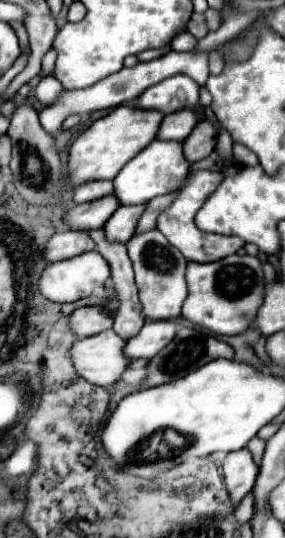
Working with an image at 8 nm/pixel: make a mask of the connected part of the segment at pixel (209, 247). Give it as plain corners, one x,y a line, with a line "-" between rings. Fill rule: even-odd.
192,171
188,181
186,181
186,185
182,187
178,199
158,217
158,225
156,227
190,261
198,261
198,263
218,261
218,259
224,259
226,255
238,253
246,245
246,241
240,239
240,237
226,237
226,235
216,235
216,233
204,233
194,223
194,215
204,205
208,195
216,191
216,187
222,183
222,179
224,179
224,175
220,171

